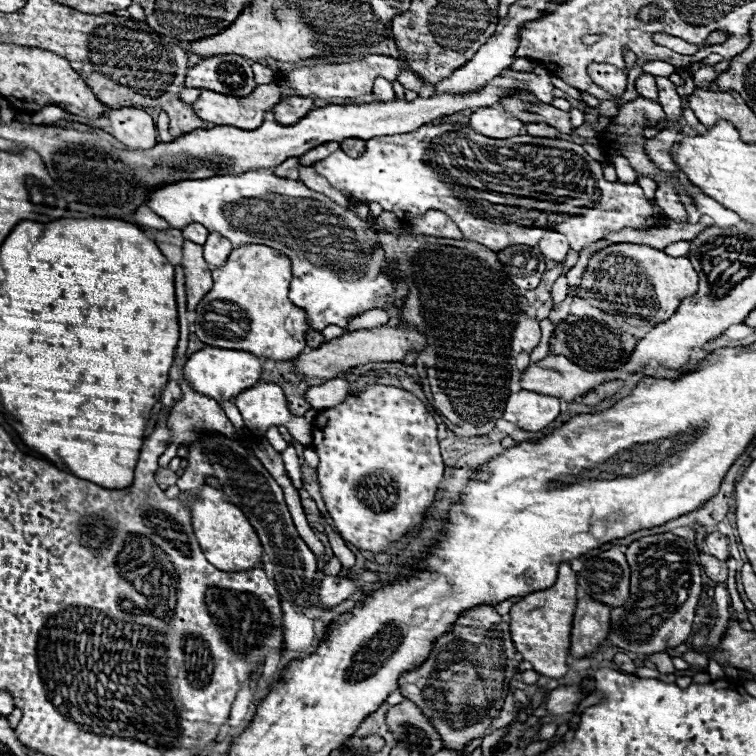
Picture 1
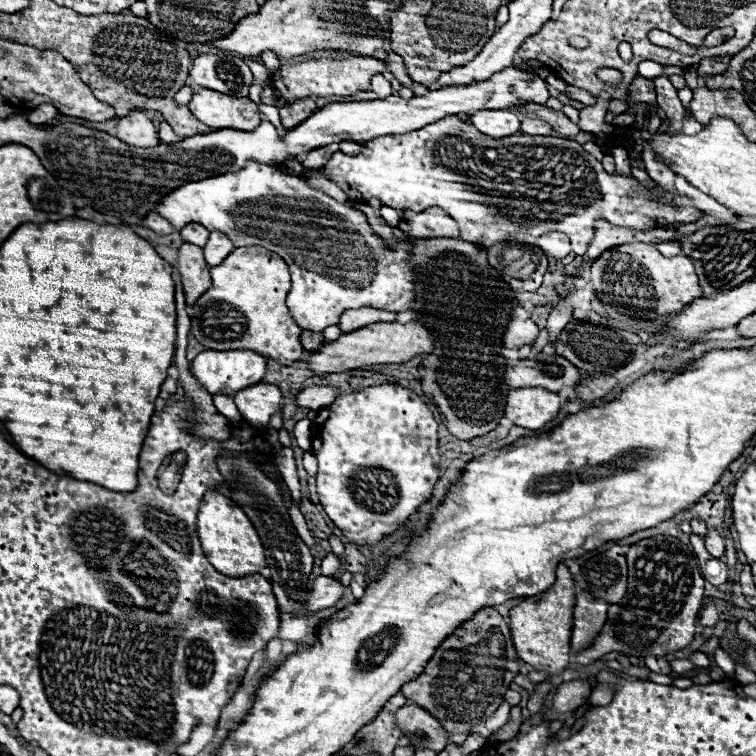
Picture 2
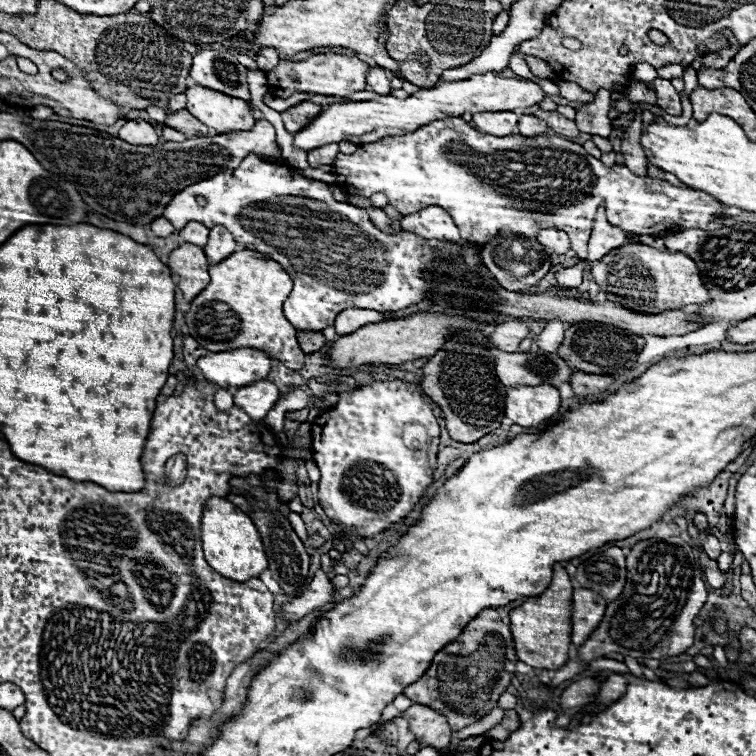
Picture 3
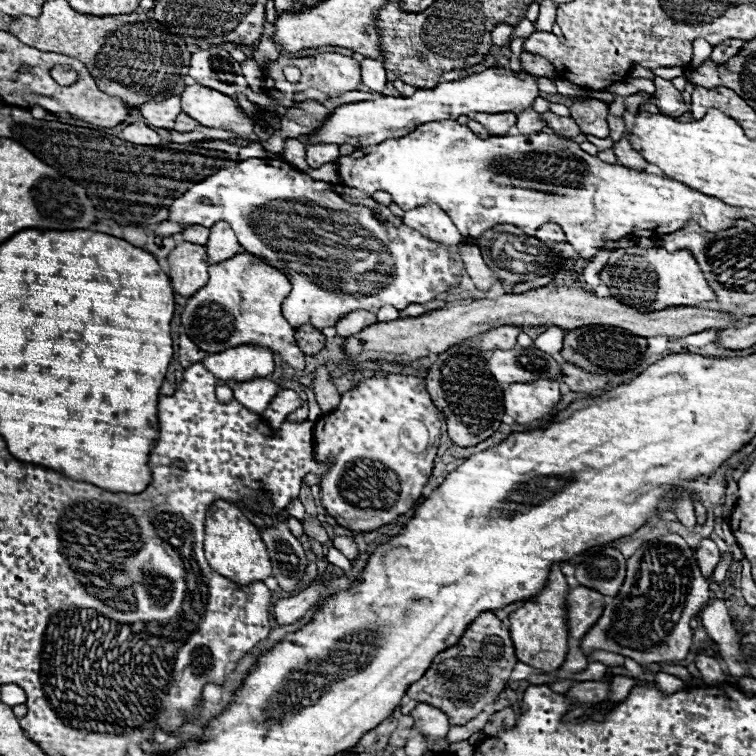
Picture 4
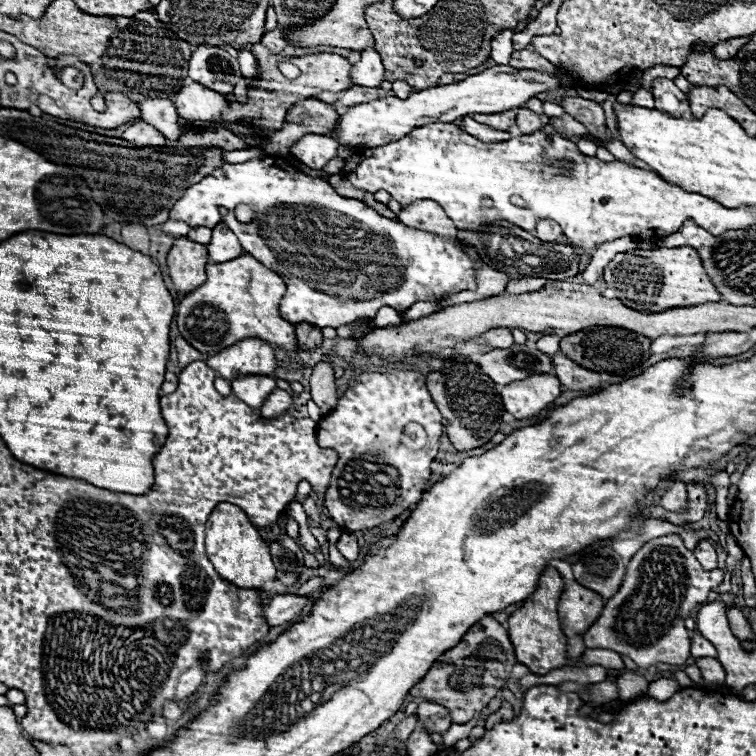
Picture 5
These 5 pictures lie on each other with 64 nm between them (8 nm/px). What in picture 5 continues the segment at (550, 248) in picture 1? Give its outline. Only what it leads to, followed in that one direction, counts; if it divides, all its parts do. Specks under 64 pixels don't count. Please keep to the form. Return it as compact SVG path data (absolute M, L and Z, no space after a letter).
M538 220L536 224L536 238L544 242L562 242L562 230L554 220Z

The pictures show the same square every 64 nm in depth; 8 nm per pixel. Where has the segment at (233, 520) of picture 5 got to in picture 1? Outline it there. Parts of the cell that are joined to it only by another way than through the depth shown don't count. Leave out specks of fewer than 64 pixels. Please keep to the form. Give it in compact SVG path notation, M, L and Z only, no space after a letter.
M204 486L198 496L192 500L192 526L194 534L208 558L218 570L224 572L246 572L262 564L262 546L260 540L248 522L248 518L236 508L228 496L212 486Z

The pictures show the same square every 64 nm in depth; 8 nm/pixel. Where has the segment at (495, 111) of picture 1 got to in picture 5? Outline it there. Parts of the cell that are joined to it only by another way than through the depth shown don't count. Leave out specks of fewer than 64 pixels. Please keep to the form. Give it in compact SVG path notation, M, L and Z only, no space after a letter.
M512 108L512 110L508 110L508 112L496 112L496 114L476 114L476 116L472 116L476 122L480 122L480 124L486 124L486 126L490 126L490 128L494 128L494 130L508 130L512 124L514 124L514 120L516 120L516 108Z

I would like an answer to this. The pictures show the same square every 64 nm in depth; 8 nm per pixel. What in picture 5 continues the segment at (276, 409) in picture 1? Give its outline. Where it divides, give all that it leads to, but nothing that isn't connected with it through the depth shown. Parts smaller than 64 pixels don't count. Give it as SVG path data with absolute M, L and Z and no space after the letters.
M244 376L244 380L232 380L232 392L252 408L260 408L272 390L276 390L276 380L270 376Z

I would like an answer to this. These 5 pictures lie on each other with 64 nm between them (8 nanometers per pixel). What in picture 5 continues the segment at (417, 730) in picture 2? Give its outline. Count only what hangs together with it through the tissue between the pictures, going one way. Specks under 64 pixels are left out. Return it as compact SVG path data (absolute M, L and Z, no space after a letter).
M422 702L418 704L418 712L416 712L418 720L426 726L426 730L432 732L446 732L452 724L452 718L448 714L448 710L442 704L432 704L432 702Z

